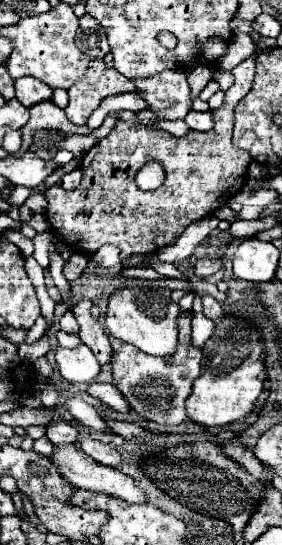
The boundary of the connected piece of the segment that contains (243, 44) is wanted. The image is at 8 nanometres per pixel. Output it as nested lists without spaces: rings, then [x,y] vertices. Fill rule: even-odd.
[[[237,34],[231,38],[231,46],[227,54],[223,56],[223,62],[219,62],[221,70],[233,70],[239,62],[247,60],[255,52],[255,44],[247,34]]]

